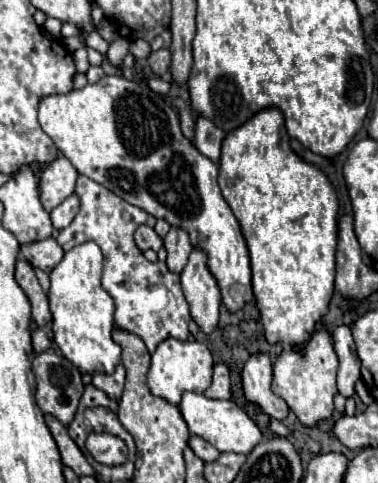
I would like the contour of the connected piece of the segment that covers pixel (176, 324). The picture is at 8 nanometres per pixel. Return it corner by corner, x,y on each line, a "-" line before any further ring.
80,175
76,181
76,195
80,197
80,211
74,221
60,231
58,243
64,251
76,247
84,241
96,241
104,253
104,273
102,289
114,299
116,315
114,323
134,335
138,335
148,351
152,353
160,341
166,337
188,339
190,307
180,287
180,275
172,273
166,263
150,263
134,243
134,231
140,225
154,225
156,219
148,211
124,203
116,193
108,191
104,185

